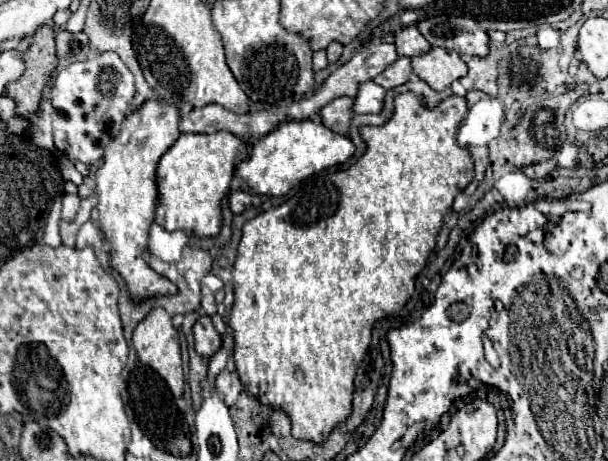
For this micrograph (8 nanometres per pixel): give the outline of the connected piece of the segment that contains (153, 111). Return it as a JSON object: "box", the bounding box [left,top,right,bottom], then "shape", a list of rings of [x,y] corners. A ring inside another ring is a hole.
{"box":[95,101,179,301],"shape":[[[145,101],[145,105],[141,105],[139,111],[133,111],[121,125],[121,133],[107,145],[105,149],[105,157],[103,157],[103,165],[99,167],[99,171],[95,173],[95,193],[97,193],[97,209],[99,209],[99,221],[101,221],[101,231],[103,231],[103,239],[111,245],[109,251],[109,263],[111,267],[125,279],[129,297],[133,301],[145,301],[151,297],[159,297],[159,295],[175,295],[177,287],[161,277],[159,273],[155,273],[147,261],[145,261],[145,253],[147,253],[147,241],[149,241],[149,227],[155,221],[155,207],[157,207],[157,199],[159,199],[159,191],[157,191],[157,181],[155,181],[155,171],[157,171],[157,163],[161,159],[161,155],[177,141],[179,137],[179,111],[169,105],[169,103],[159,103],[159,101]]]}

